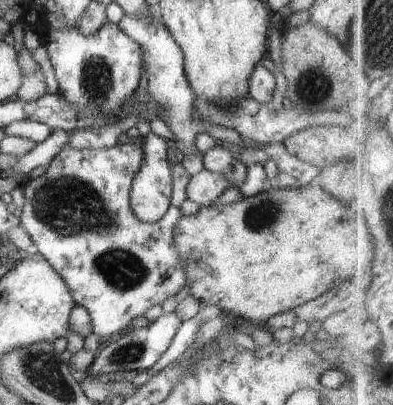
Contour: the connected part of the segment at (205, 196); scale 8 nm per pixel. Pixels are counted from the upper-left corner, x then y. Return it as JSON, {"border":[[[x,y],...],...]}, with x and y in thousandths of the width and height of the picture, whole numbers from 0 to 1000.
{"border":[[[514,417],[504,430],[489,432],[471,464],[478,494],[499,499],[509,511],[532,511],[588,457],[557,430]]]}

